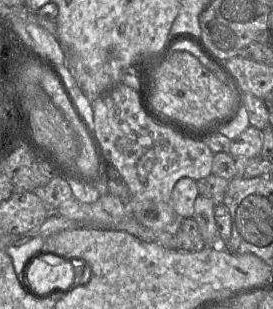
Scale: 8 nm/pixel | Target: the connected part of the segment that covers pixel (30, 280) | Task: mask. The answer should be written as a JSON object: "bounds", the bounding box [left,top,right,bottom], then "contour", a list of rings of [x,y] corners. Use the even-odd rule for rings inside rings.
{"bounds":[25,252,70,293],"contour":[[[47,252],[33,257],[25,269],[26,290],[42,293],[49,290],[63,291],[70,284],[70,278],[63,275],[62,264],[51,260]]]}

